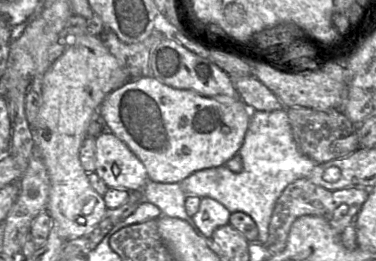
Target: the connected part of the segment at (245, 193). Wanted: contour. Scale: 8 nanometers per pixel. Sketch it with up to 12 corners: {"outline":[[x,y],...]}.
{"outline":[[286,108],[251,111],[238,152],[180,182],[249,215],[268,239],[277,199],[316,165],[298,149]]}

